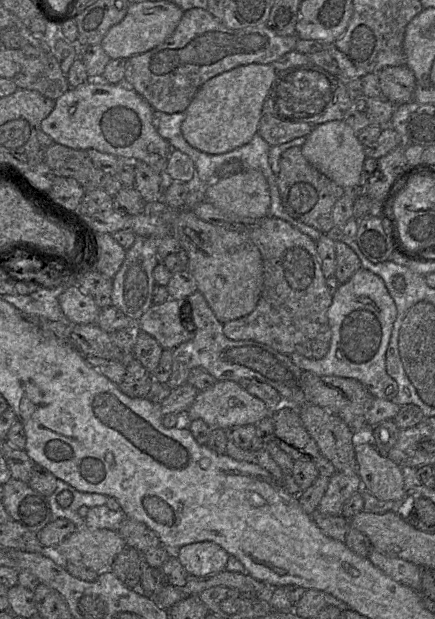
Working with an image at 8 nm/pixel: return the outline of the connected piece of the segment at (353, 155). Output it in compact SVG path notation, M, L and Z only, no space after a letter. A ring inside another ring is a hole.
M333 120L317 126L306 137L301 146L303 156L321 173L344 189L353 189L360 183L364 161L366 159L364 146L358 141L357 134L344 120Z

